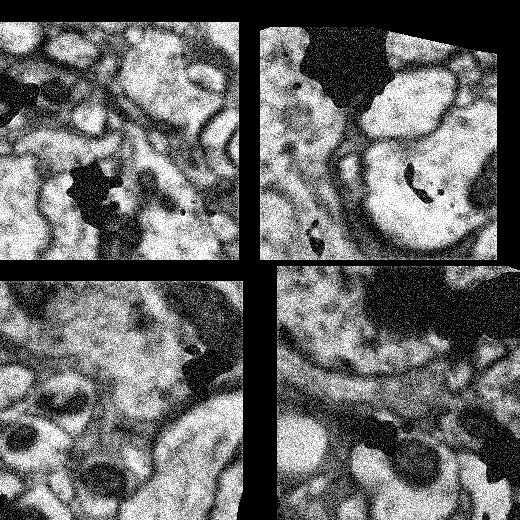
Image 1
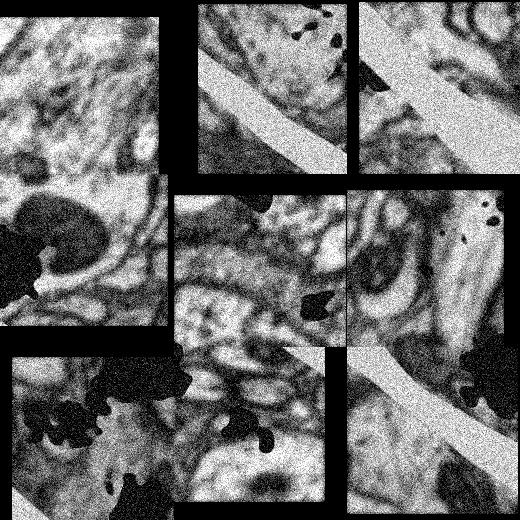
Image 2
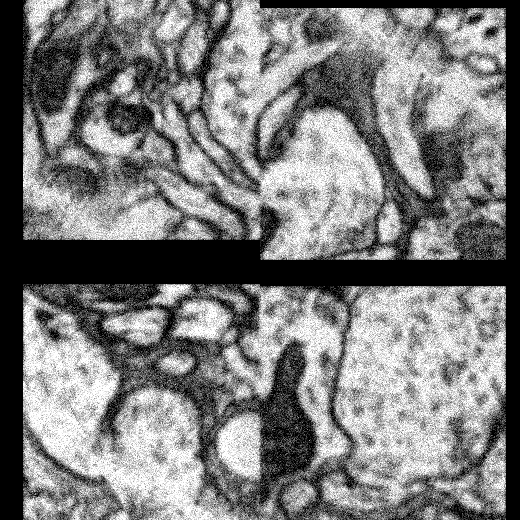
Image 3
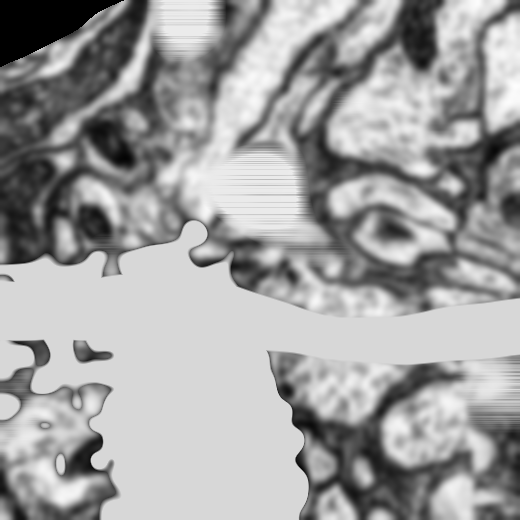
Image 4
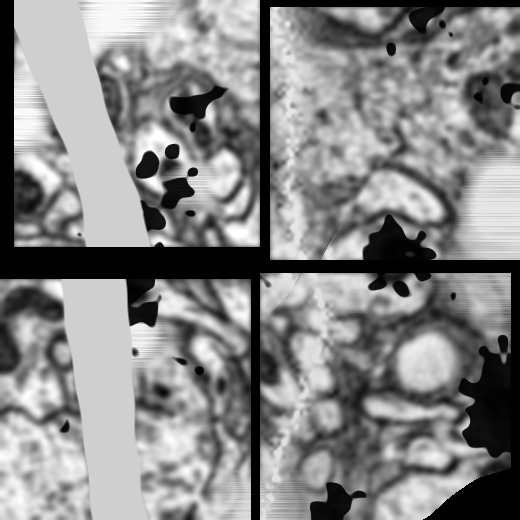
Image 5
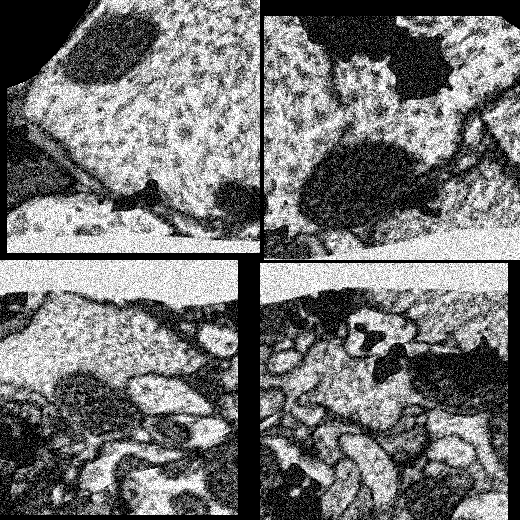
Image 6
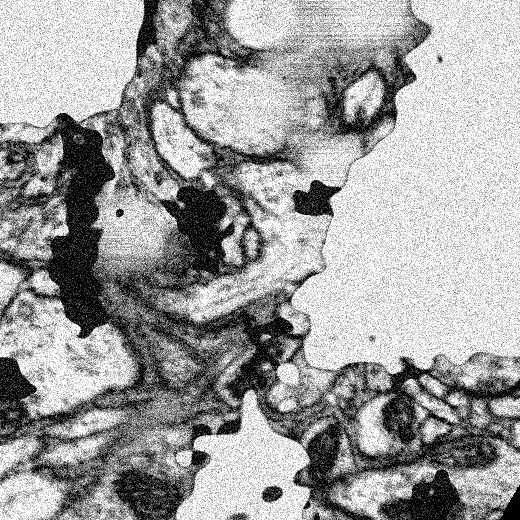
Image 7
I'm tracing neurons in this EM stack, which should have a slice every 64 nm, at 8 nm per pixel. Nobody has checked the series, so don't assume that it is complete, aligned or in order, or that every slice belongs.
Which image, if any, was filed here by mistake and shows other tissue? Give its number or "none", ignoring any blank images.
6

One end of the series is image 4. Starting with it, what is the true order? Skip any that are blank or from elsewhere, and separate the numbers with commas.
4, 3, 7, 2, 5, 1

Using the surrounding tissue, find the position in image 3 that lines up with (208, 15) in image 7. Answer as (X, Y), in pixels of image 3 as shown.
(234, 493)

